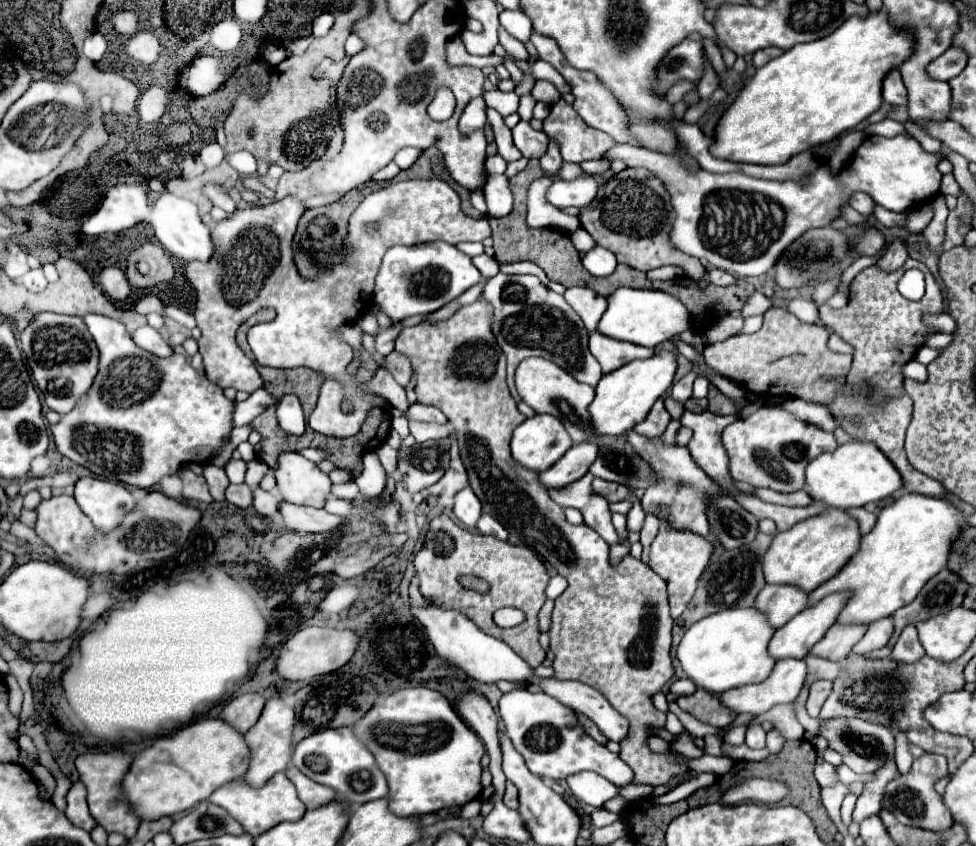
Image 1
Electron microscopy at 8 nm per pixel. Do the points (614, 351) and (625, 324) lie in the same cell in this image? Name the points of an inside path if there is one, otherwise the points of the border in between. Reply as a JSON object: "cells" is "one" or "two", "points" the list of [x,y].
{"cells":"two","points":[[597,331],[618,341],[632,342],[639,346],[646,346],[656,350]]}

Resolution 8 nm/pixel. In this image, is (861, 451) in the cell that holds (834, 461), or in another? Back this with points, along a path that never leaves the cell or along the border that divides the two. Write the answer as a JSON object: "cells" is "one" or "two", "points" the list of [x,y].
{"cells":"one","points":[[850,464]]}

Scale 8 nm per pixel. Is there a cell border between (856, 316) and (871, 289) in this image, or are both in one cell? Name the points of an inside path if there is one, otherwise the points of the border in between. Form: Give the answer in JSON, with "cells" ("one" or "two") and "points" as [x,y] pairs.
{"cells":"one","points":[[867,303]]}

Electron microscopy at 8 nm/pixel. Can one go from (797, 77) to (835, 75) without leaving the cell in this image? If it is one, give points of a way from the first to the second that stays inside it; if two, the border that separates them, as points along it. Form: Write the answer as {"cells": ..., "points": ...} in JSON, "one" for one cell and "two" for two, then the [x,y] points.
{"cells":"one","points":[[815,85]]}

